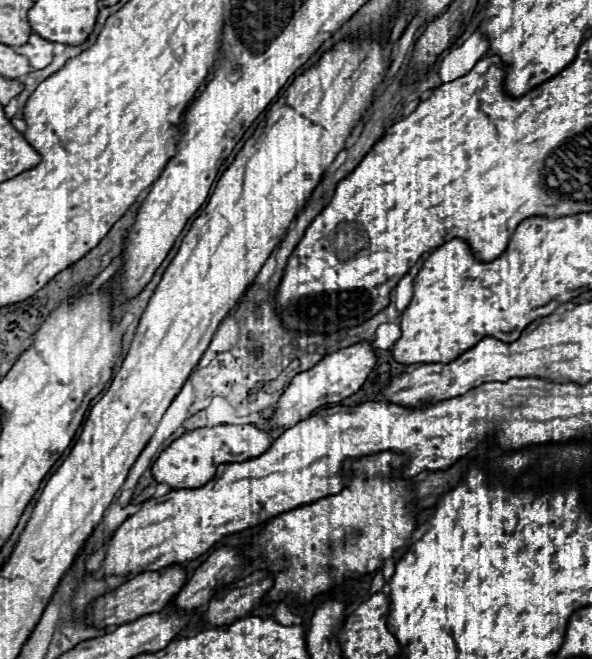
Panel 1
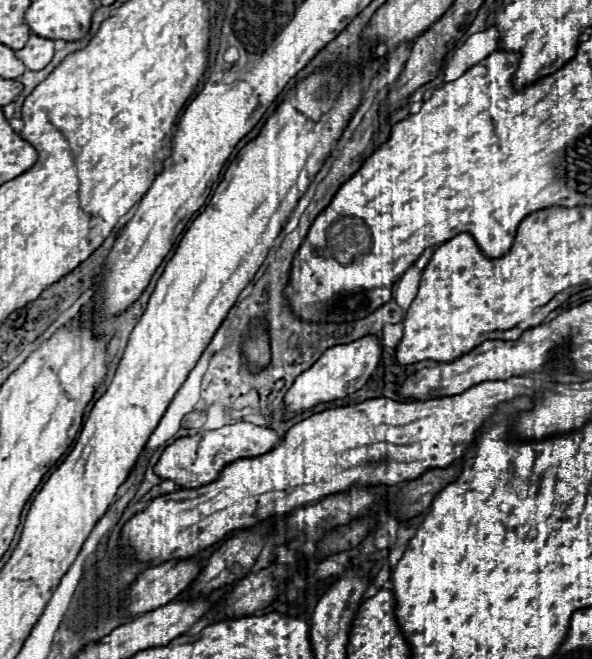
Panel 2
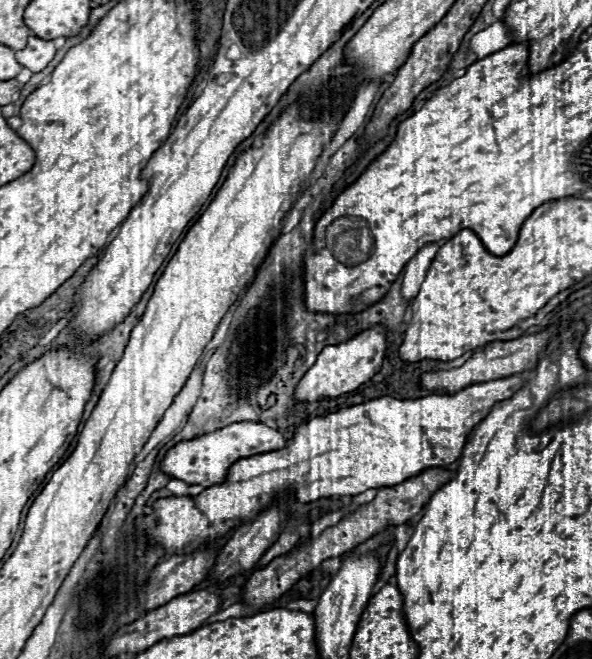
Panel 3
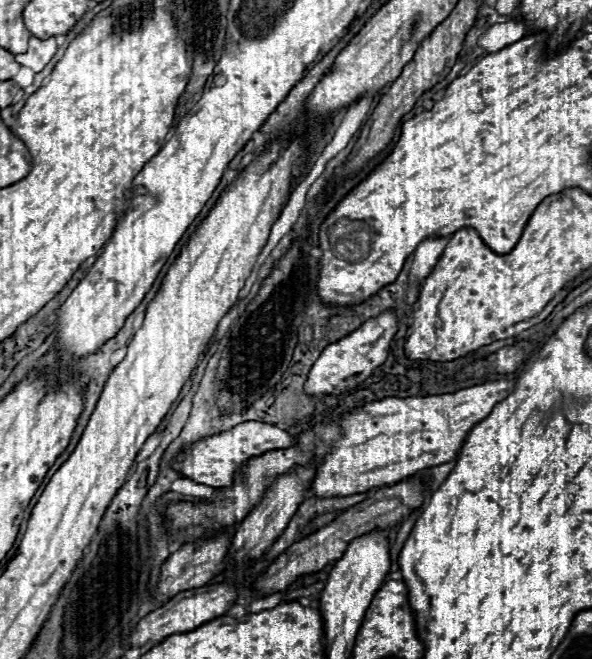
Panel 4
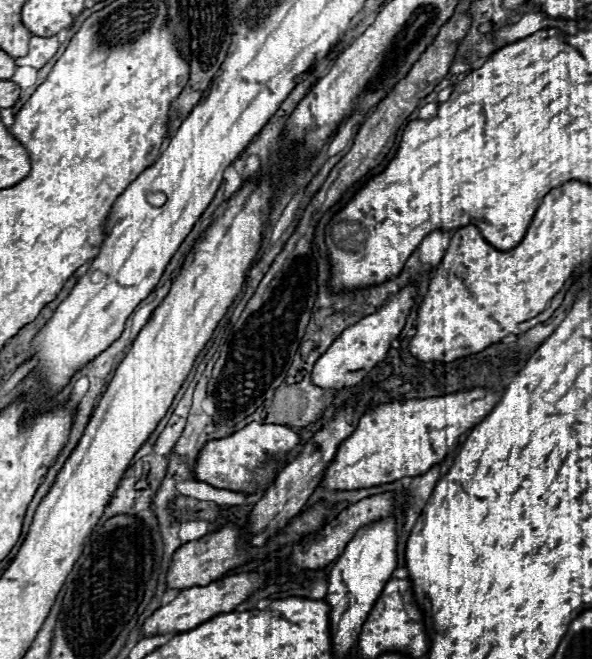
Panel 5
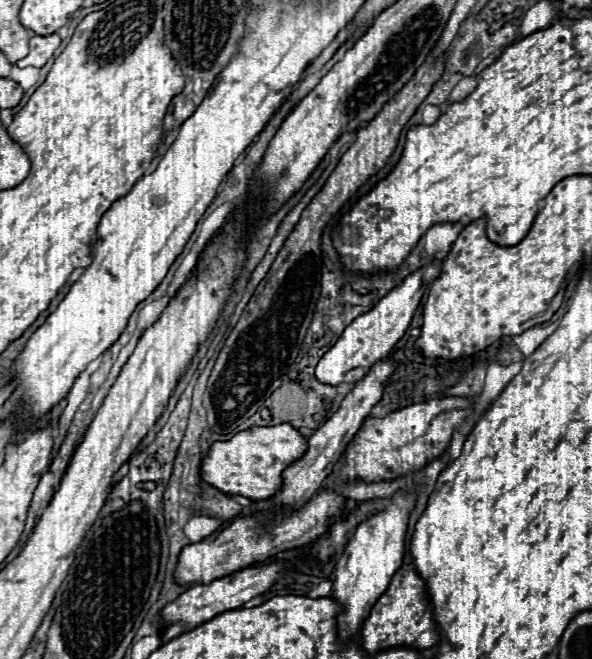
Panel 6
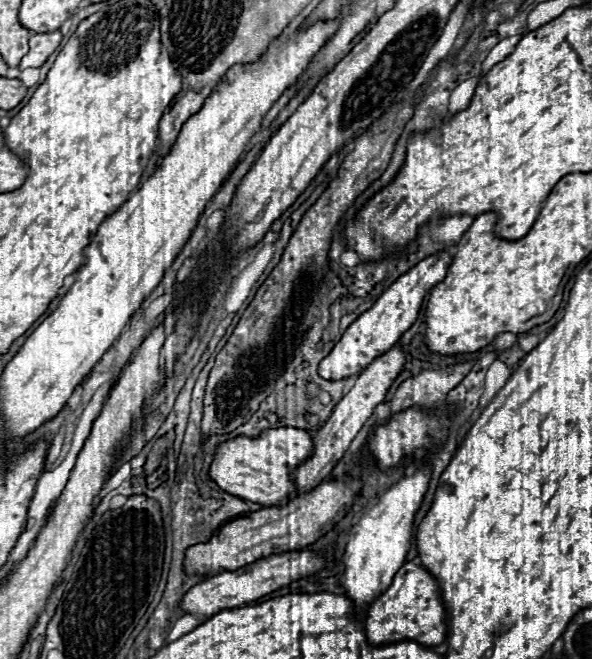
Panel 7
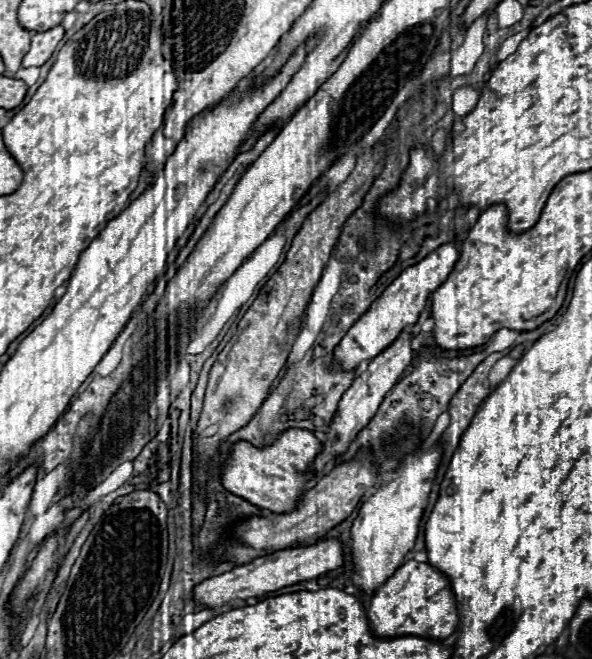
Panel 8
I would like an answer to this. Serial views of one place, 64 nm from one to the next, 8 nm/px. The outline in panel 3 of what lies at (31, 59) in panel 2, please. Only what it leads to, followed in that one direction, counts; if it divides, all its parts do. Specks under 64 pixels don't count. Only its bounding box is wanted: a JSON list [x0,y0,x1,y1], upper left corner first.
[16,36,56,72]

